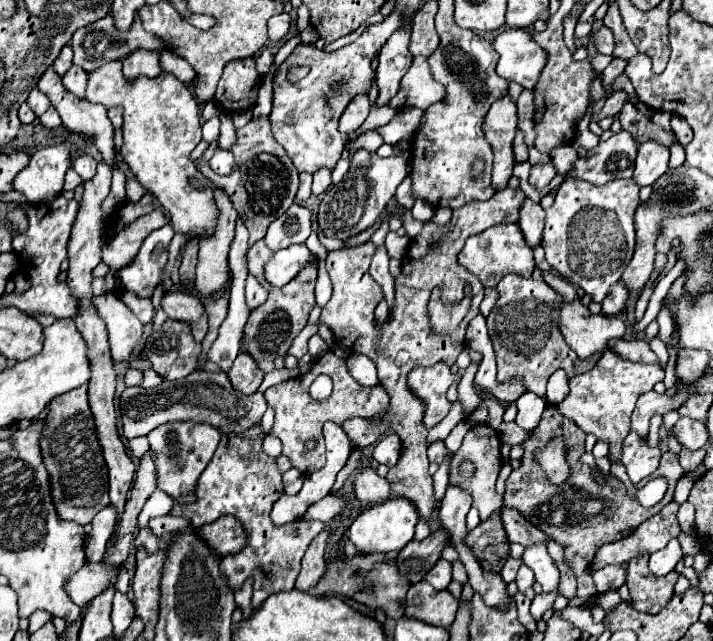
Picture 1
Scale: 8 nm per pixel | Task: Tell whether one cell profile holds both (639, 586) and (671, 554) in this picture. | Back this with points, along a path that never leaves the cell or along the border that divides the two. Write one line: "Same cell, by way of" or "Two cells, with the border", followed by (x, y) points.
Two cells, with the border (649, 554), (648, 567), (656, 577), (665, 577), (666, 575), (668, 575), (668, 573), (675, 572)

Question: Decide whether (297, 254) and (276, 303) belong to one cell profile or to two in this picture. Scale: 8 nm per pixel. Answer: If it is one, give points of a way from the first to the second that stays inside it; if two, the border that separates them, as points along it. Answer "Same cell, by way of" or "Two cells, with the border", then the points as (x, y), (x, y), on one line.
Two cells, with the border (271, 286), (283, 287), (286, 283), (290, 283), (306, 265), (311, 264), (314, 256)

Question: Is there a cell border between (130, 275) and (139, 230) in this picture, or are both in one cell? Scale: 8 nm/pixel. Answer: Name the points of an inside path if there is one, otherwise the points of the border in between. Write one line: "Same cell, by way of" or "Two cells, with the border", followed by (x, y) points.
Two cells, with the border (120, 270), (127, 264), (130, 264), (133, 258), (136, 258), (144, 239), (150, 233), (169, 224)

